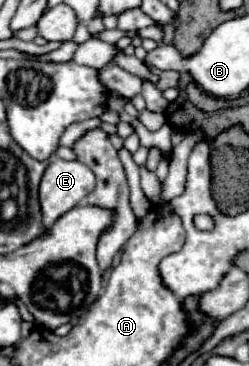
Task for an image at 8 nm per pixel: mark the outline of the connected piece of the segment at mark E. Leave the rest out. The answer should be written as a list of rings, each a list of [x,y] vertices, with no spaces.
[[[50,159],[40,183],[40,205],[44,225],[52,227],[66,211],[76,207],[96,185],[96,175],[78,160]]]

